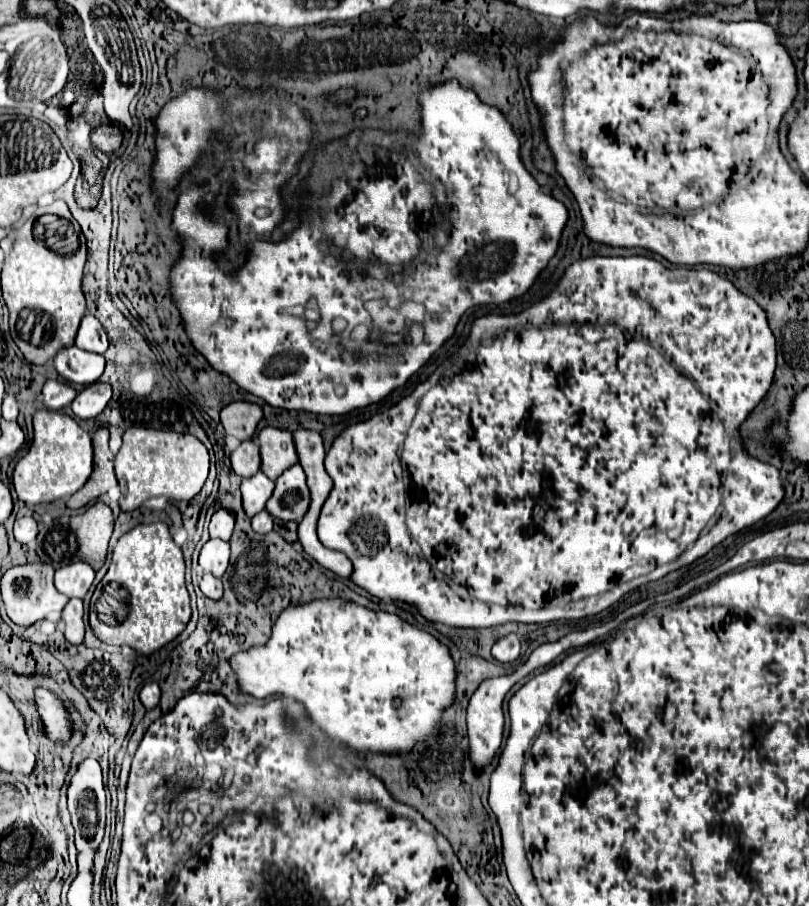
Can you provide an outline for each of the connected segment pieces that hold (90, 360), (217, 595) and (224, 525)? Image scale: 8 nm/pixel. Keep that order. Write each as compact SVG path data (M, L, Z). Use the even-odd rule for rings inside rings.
M75 345L65 347L55 355L55 369L69 383L79 385L95 383L103 375L103 367L105 367L103 355L83 351Z
M205 573L201 583L199 583L199 589L203 591L203 595L207 595L209 599L221 599L223 595L223 585L221 585L221 579L213 577L211 573Z
M217 509L213 513L211 521L209 521L209 533L211 533L211 537L219 537L223 541L231 539L233 527L235 527L235 517L227 509Z

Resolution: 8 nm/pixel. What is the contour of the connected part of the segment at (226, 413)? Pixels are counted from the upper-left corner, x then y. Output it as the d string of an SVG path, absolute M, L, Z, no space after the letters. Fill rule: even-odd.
M235 401L221 411L221 423L225 427L225 433L233 435L239 441L253 437L261 417L263 417L261 407L245 401Z

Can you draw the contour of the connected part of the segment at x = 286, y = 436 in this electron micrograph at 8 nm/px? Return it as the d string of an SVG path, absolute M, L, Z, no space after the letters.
M263 427L259 431L259 449L261 449L261 471L271 481L275 481L287 467L299 461L291 431Z

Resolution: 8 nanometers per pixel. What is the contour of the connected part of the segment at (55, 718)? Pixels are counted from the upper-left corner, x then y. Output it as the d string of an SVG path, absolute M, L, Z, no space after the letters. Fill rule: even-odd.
M47 689L35 691L35 703L39 707L39 715L45 723L47 737L55 743L65 743L69 739L69 717L63 711L63 703Z

